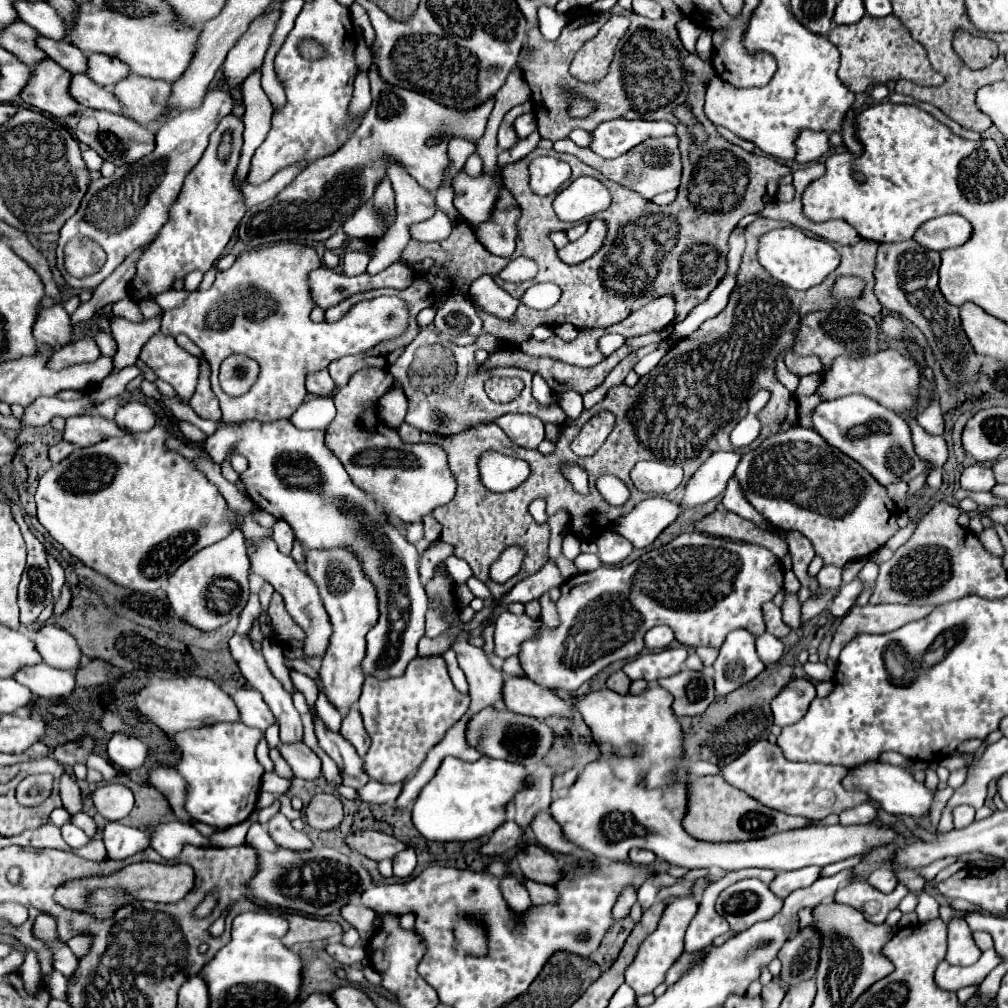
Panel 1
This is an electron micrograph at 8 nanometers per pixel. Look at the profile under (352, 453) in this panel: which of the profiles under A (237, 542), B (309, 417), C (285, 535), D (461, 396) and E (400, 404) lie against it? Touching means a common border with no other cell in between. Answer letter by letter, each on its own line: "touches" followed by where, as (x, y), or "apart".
A: apart
B: touches (335, 414)
C: apart
D: touches (392, 376)
E: touches (377, 414)

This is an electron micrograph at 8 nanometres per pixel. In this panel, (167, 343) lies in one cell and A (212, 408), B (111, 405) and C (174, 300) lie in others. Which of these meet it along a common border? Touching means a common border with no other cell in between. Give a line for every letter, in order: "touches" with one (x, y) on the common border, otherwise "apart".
A: touches (197, 380)
B: apart
C: apart

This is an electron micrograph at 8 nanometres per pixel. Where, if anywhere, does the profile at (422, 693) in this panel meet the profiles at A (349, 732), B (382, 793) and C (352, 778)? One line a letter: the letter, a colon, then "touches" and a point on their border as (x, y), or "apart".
A: touches (365, 729)
B: touches (385, 783)
C: touches (365, 770)

